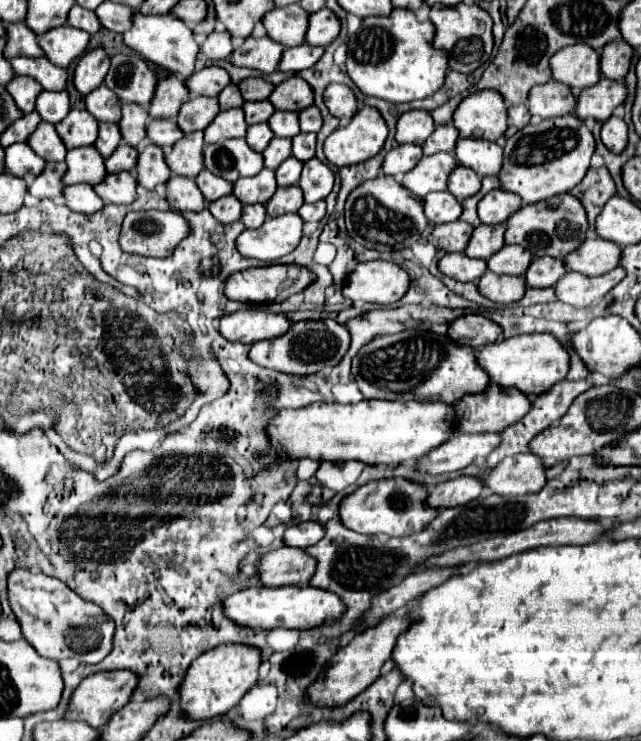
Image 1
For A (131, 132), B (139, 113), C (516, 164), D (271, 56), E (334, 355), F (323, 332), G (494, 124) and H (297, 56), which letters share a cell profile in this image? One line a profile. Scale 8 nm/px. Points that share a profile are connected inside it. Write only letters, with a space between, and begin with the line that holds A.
A B
C
D
E F
G
H

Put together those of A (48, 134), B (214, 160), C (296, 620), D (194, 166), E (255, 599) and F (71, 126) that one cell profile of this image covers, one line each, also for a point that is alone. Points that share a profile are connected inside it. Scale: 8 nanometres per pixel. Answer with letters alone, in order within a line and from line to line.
A
B
C E
D
F

